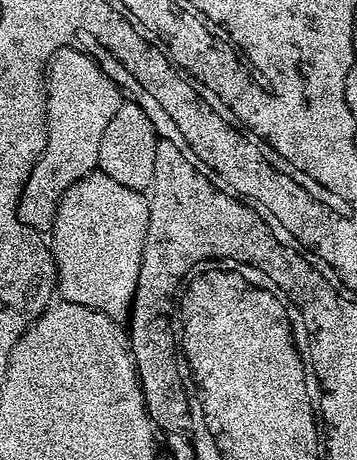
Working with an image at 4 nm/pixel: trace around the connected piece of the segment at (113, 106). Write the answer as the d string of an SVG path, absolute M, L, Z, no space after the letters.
M74 47L55 52L45 72L43 151L35 160L29 181L22 187L18 209L21 222L40 233L50 232L63 194L98 168L101 137L124 102L124 92L87 52Z

